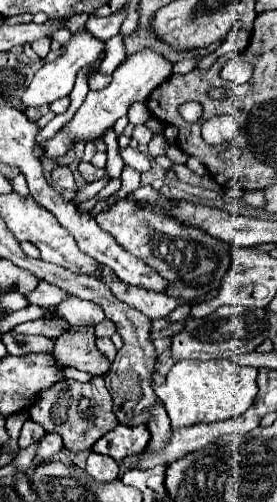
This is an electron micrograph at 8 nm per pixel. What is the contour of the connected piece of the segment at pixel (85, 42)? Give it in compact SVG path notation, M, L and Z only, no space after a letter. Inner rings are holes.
M85 30L73 34L71 42L63 46L63 50L65 50L63 56L57 58L55 62L47 62L47 64L45 64L41 70L37 70L37 74L33 76L31 84L27 86L25 94L21 96L21 106L23 106L23 110L27 110L27 108L39 108L39 106L43 106L43 104L51 104L51 102L55 102L55 100L59 100L59 98L69 96L69 92L73 90L77 72L79 72L83 66L93 64L93 62L99 58L103 46L105 46L105 44L103 44L101 40L97 40L95 36L91 36L91 34L85 32Z

